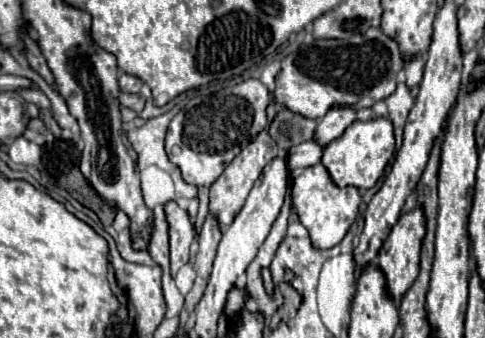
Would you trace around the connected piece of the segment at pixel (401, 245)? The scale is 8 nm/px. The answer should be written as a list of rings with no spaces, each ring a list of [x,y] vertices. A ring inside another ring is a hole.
[[[414,207],[410,213],[402,215],[398,219],[398,223],[392,227],[392,233],[388,235],[388,239],[384,241],[384,245],[382,245],[382,249],[380,249],[378,257],[376,257],[376,265],[382,269],[382,273],[386,277],[386,291],[390,295],[390,299],[394,299],[396,303],[410,289],[410,285],[414,283],[414,279],[418,275],[420,245],[422,245],[424,233],[426,233],[426,223],[424,223],[422,207]]]

